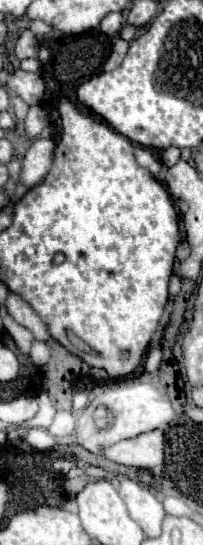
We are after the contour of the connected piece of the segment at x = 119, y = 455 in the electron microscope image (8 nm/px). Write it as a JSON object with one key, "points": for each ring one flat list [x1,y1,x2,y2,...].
{"points":[[152,430,136,438,120,440,112,446,100,448,100,456,116,464,134,466,148,472,158,472,164,464,164,432]]}

